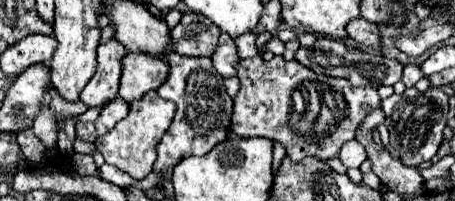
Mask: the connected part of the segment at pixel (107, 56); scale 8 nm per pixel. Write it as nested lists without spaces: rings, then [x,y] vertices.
[[[115,37],[97,47],[97,71],[81,91],[81,101],[87,107],[97,107],[117,97],[123,55],[127,55],[127,49]]]

